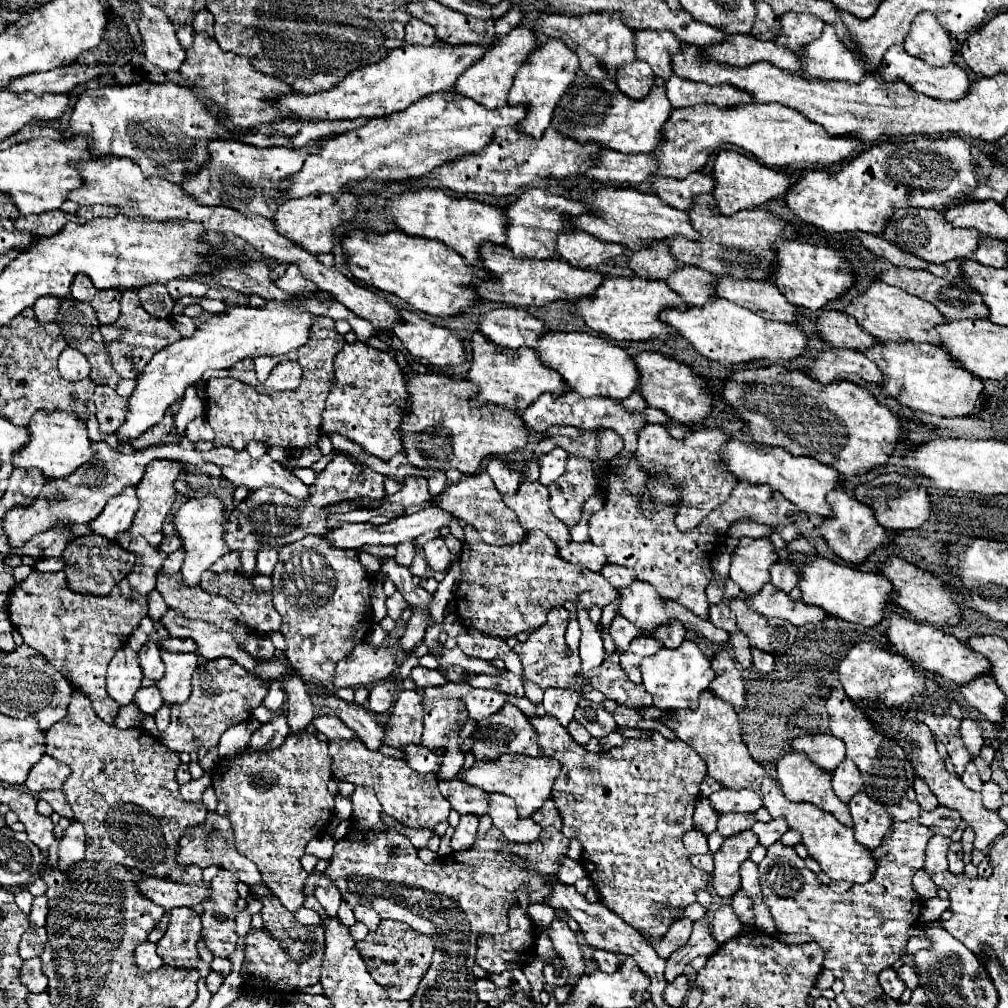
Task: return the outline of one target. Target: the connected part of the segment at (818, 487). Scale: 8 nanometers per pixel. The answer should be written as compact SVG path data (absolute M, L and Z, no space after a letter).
M730 440L728 444L724 444L722 460L724 464L730 466L730 472L734 472L738 480L772 486L774 490L784 494L786 500L796 504L800 512L814 514L820 518L832 516L832 508L826 502L826 494L840 488L842 482L842 476L838 474L838 470L834 470L834 466L826 466L816 458L808 458L808 456L792 456L782 448L772 448L772 446L758 448L754 444L744 444L740 440Z

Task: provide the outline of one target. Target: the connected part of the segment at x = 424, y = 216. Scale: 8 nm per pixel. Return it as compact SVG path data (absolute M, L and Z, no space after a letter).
M424 188L418 192L398 194L388 202L386 214L408 236L422 236L422 238L440 240L450 250L458 252L466 260L466 264L474 264L480 260L478 248L484 242L498 244L498 246L502 246L506 242L506 238L504 238L506 236L504 210L490 206L490 204L484 204L484 202L468 200L468 198L452 198L452 196L444 194L442 190Z

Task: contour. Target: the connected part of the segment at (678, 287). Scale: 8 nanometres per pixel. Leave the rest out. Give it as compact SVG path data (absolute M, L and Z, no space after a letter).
M694 266L678 268L666 282L690 306L702 306L702 304L708 304L710 300L716 298L716 294L714 294L716 276L712 276L706 270L694 268Z

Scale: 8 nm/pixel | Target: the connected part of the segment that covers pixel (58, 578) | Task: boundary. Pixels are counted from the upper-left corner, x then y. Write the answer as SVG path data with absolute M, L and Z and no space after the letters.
M32 572L26 580L22 580L10 594L8 594L8 616L12 626L22 634L24 642L38 650L74 688L80 688L88 694L92 700L92 708L98 714L98 718L106 724L112 724L120 706L114 704L114 700L106 692L106 668L110 658L118 648L122 648L132 634L132 630L138 628L140 620L148 614L148 602L146 596L136 594L128 580L124 578L120 584L114 586L114 590L108 596L84 596L76 594L66 584L66 572Z

